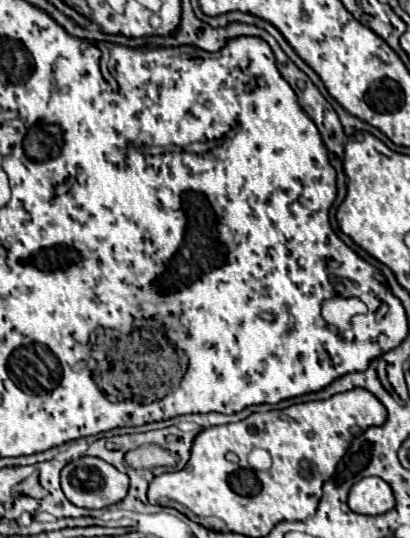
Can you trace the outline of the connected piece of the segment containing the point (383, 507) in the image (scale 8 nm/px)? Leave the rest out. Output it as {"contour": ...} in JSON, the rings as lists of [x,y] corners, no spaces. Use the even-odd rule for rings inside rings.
{"contour":[[[364,477],[352,485],[348,505],[352,511],[362,515],[380,515],[394,507],[394,495],[384,479]]]}

